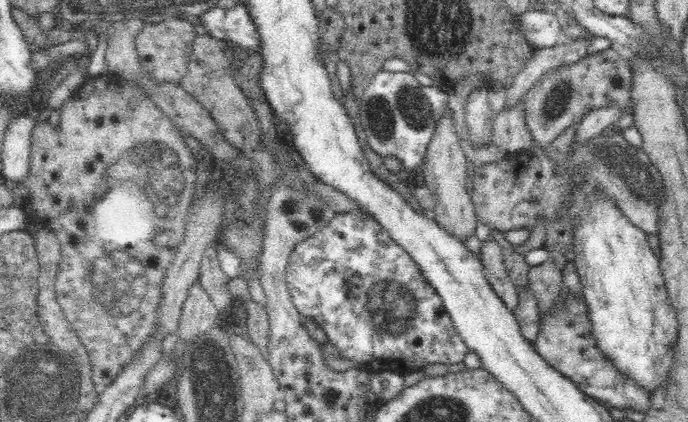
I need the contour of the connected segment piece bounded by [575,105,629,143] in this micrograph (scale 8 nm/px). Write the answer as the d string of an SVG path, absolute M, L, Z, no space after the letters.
M610 105L588 111L577 125L575 140L583 143L598 136L606 126L617 124L622 118L622 114L627 111L629 110L624 110L618 105Z

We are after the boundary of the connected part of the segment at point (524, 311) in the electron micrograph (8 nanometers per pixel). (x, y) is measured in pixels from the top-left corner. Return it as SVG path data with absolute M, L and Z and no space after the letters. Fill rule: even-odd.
M528 287L518 289L518 305L513 314L525 340L534 344L541 332L541 311L538 300Z

